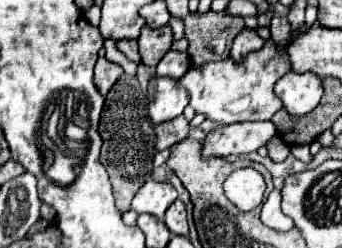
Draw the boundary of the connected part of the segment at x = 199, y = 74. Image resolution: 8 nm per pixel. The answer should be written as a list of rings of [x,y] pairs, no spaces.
[[[271,40],[267,44],[249,54],[245,60],[235,62],[231,56],[221,62],[207,62],[201,66],[189,68],[177,84],[189,92],[189,106],[203,114],[205,118],[217,124],[233,124],[245,120],[271,120],[271,116],[281,108],[281,100],[273,92],[275,82],[291,70],[289,58],[285,54],[277,54]]]

